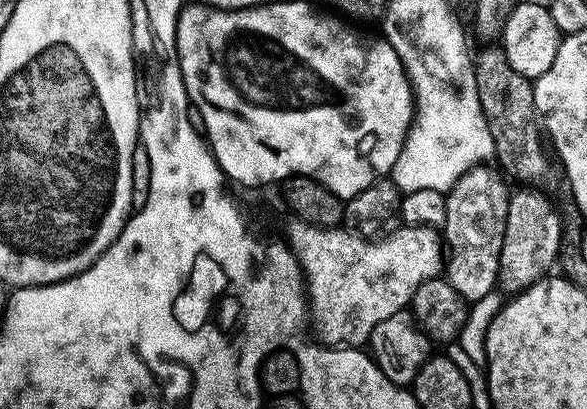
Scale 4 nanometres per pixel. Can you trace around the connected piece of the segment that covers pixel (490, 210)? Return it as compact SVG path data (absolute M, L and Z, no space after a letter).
M483 165L473 167L459 179L457 186L446 196L443 241L447 246L448 259L445 263L445 278L467 303L479 301L492 289L494 291L500 276L499 257L506 219L501 218L501 205L497 205L495 199L491 201L493 183L489 181L490 170Z

